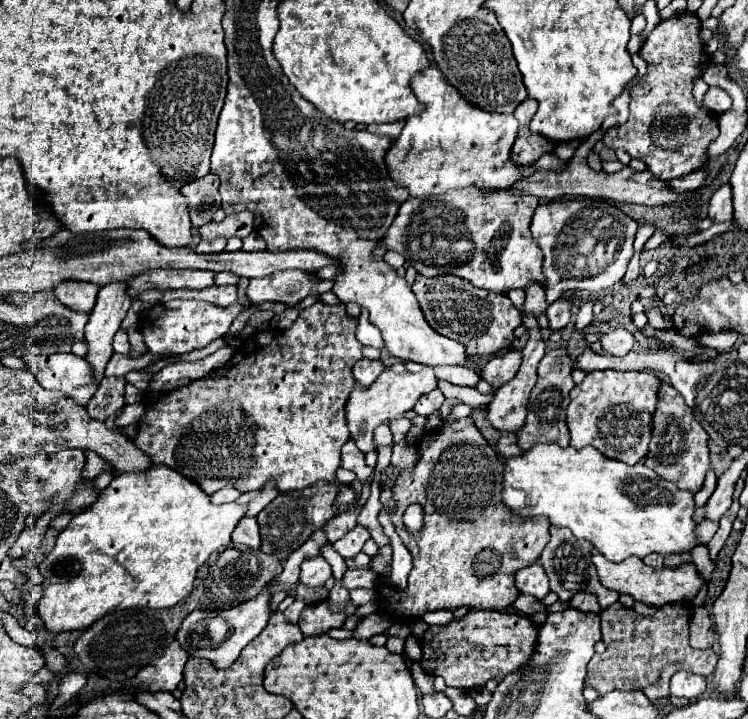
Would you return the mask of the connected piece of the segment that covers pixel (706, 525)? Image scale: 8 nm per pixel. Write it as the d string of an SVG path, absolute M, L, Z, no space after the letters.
M704 519L697 524L695 534L702 544L707 544L719 528L719 523Z

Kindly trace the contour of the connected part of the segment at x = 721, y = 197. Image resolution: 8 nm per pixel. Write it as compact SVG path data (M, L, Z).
M724 184L714 192L714 196L710 200L708 218L712 222L732 220L732 188L730 188L730 184Z

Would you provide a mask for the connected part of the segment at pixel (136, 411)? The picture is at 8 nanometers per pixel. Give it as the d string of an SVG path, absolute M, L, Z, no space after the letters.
M128 404L128 406L124 406L122 414L114 420L116 428L138 424L138 420L142 418L142 412L144 412L144 408L142 408L142 406L144 406L144 404Z

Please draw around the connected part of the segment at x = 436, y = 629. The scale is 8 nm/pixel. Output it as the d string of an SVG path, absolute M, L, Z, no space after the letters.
M470 610L464 618L454 618L446 626L430 626L420 644L420 666L432 674L442 676L446 686L452 688L482 688L490 678L502 680L506 674L516 672L534 654L538 638L538 626L522 614L494 612L494 610Z

